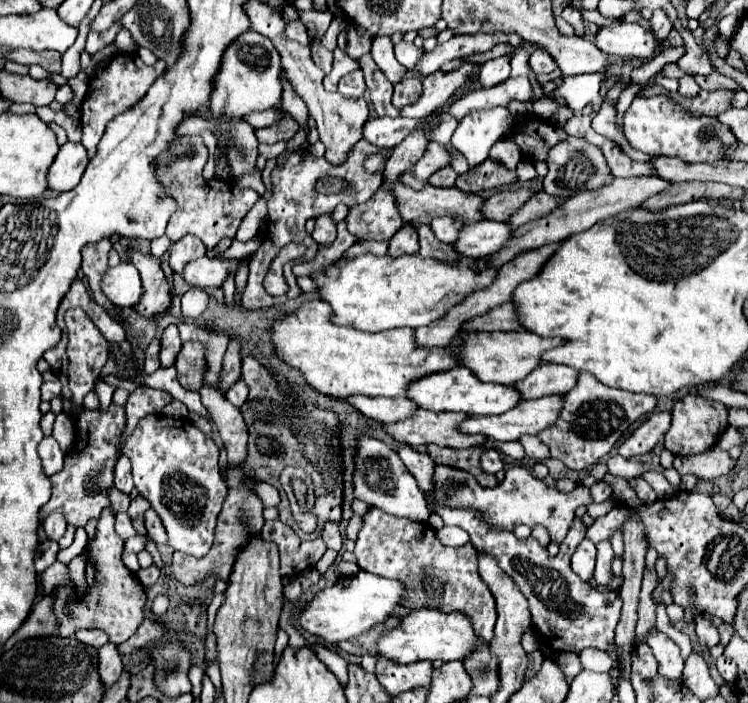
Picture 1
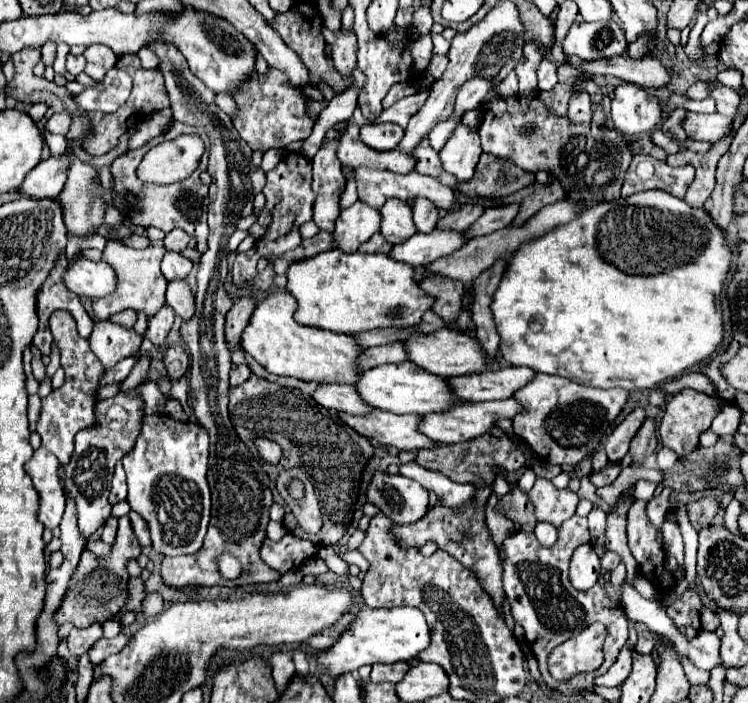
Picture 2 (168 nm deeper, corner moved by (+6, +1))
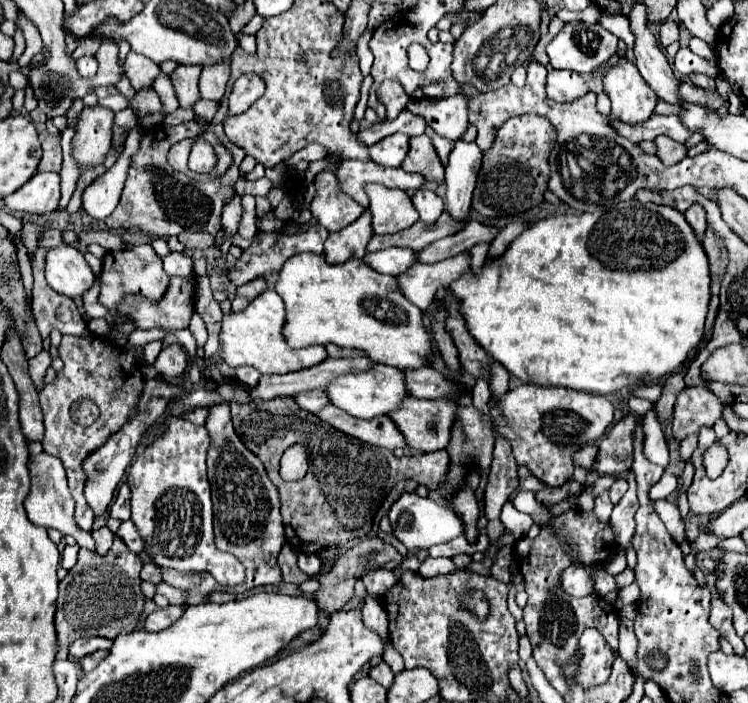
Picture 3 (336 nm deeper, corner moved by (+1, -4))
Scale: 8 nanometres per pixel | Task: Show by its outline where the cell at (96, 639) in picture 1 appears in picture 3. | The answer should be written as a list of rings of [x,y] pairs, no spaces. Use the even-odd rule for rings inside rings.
[[[103,637],[77,639],[77,641],[75,641],[75,643],[69,647],[69,653],[71,653],[73,657],[81,659],[81,657],[85,657],[85,655],[89,655],[89,653],[97,651],[97,649],[111,649],[111,645],[113,645],[113,641],[109,641],[109,639],[103,639]]]

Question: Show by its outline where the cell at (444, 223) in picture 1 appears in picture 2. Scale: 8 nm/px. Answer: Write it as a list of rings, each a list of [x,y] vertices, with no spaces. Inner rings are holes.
[[[418,198],[412,204],[414,210],[414,224],[418,228],[418,232],[432,232],[436,228],[438,222],[438,208],[432,206],[432,202],[428,202],[426,198]]]

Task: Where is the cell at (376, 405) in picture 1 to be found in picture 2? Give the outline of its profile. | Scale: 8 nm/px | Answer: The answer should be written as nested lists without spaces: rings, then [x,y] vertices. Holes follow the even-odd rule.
[[[322,384],[314,392],[314,400],[328,410],[346,412],[352,416],[372,412],[372,408],[360,398],[354,386],[348,386],[348,384]]]

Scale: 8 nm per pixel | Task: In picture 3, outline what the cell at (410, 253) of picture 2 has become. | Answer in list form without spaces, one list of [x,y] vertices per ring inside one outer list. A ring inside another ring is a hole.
[[[393,247],[393,249],[385,249],[385,251],[365,253],[363,263],[367,267],[373,267],[377,273],[385,273],[385,275],[395,277],[395,275],[401,275],[403,271],[407,271],[411,265],[415,265],[417,257],[411,249]]]

